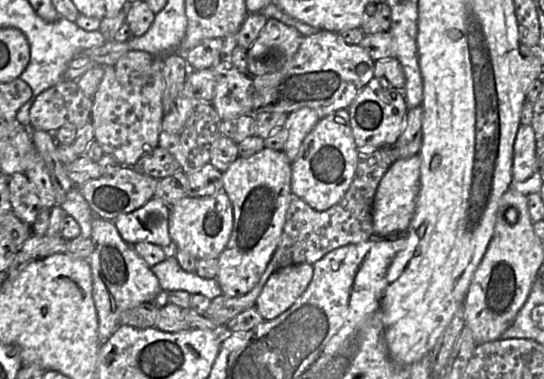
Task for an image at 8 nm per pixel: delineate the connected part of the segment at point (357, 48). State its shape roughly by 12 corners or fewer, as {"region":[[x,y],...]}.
{"region":[[337,32],[254,76],[253,110],[348,109],[375,61]]}

